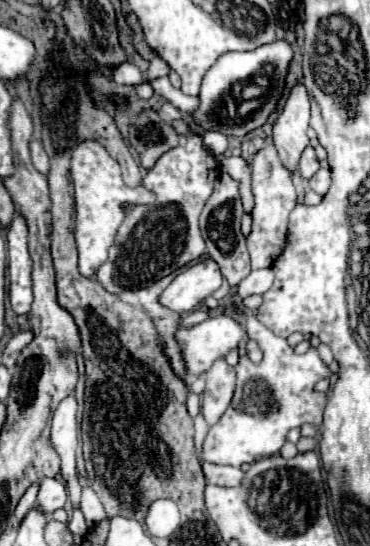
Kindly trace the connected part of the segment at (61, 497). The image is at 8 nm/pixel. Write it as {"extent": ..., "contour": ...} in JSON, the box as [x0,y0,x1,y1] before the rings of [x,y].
{"extent":[35,478,67,514],"contour":[[[41,478],[39,480],[39,494],[35,508],[43,508],[43,512],[53,514],[57,508],[63,508],[67,500],[67,488],[61,478]]]}

